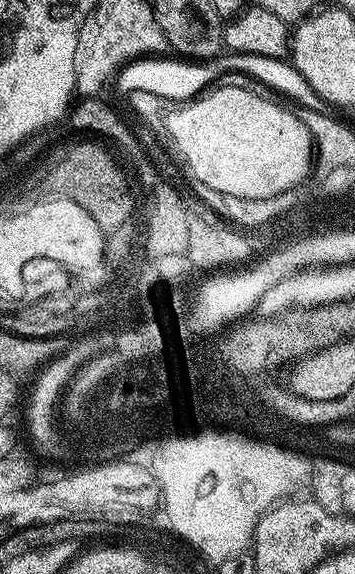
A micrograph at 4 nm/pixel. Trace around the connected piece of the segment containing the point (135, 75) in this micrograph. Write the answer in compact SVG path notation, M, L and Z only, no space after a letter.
M228 52L223 56L207 60L181 60L176 56L164 57L147 56L129 62L114 78L114 85L116 84L117 88L121 90L121 95L127 96L135 91L145 91L181 102L184 99L193 99L205 93L213 83L220 80L215 80L215 78L220 78L223 74L230 73L231 70L237 70L238 73L249 74L250 77L257 78L262 85L269 86L270 89L277 90L278 93L285 94L288 98L293 98L297 102L297 107L320 112L323 116L337 117L337 107L322 96L318 96L318 92L314 92L314 88L310 88L310 84L306 84L306 80L296 71L291 61L284 58L267 58L257 54L238 54L235 52Z

